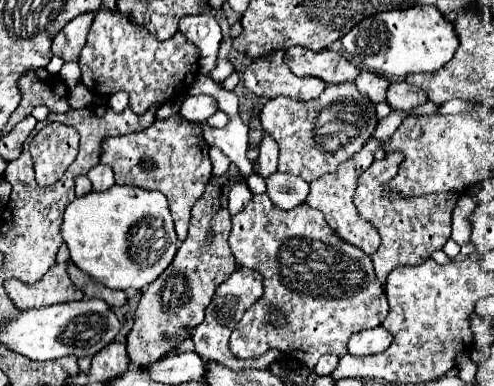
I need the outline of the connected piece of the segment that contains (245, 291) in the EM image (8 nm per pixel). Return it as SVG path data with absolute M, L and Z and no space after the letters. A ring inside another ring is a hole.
M238 267L222 285L218 285L210 305L206 307L206 317L204 321L194 329L192 333L192 341L196 347L196 353L204 359L204 361L216 361L216 363L224 363L230 369L268 369L282 353L278 349L270 349L264 355L256 357L254 361L238 361L230 351L228 351L228 339L232 335L232 329L236 327L236 323L242 319L242 315L260 299L262 295L262 275L254 269L246 269L246 267Z

